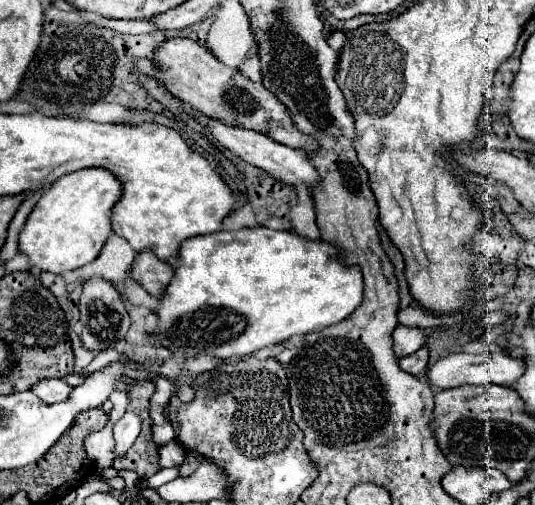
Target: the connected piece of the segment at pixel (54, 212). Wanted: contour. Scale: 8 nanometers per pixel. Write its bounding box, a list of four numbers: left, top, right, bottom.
[19,168,121,274]

